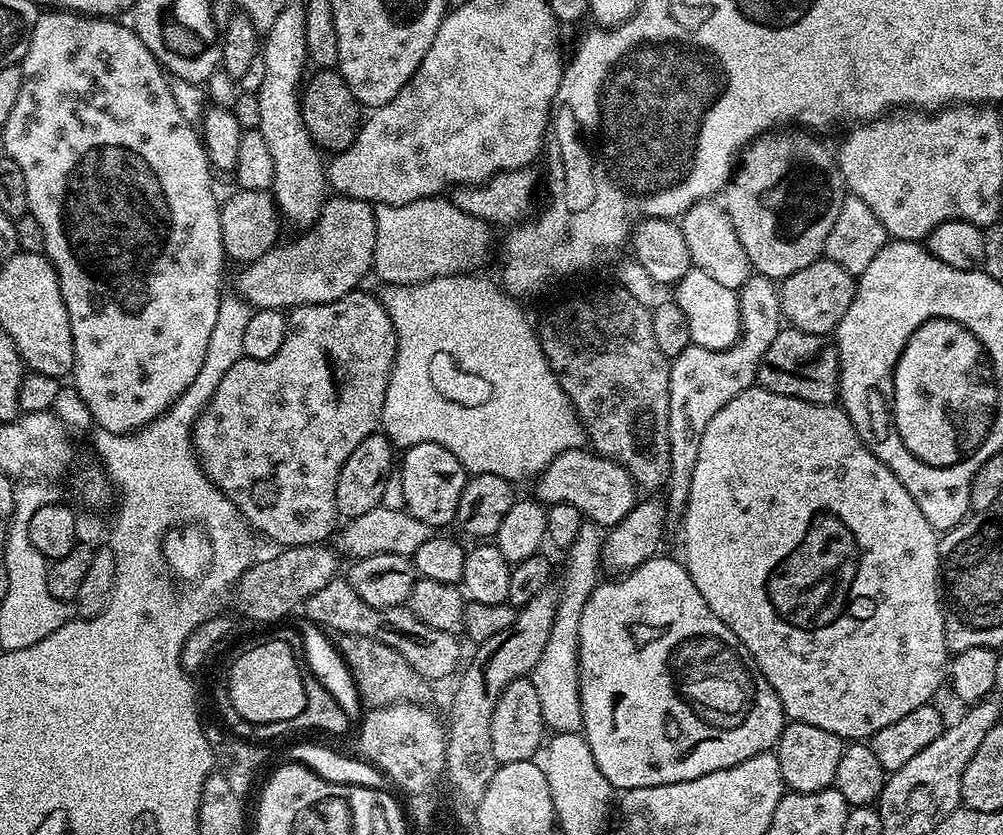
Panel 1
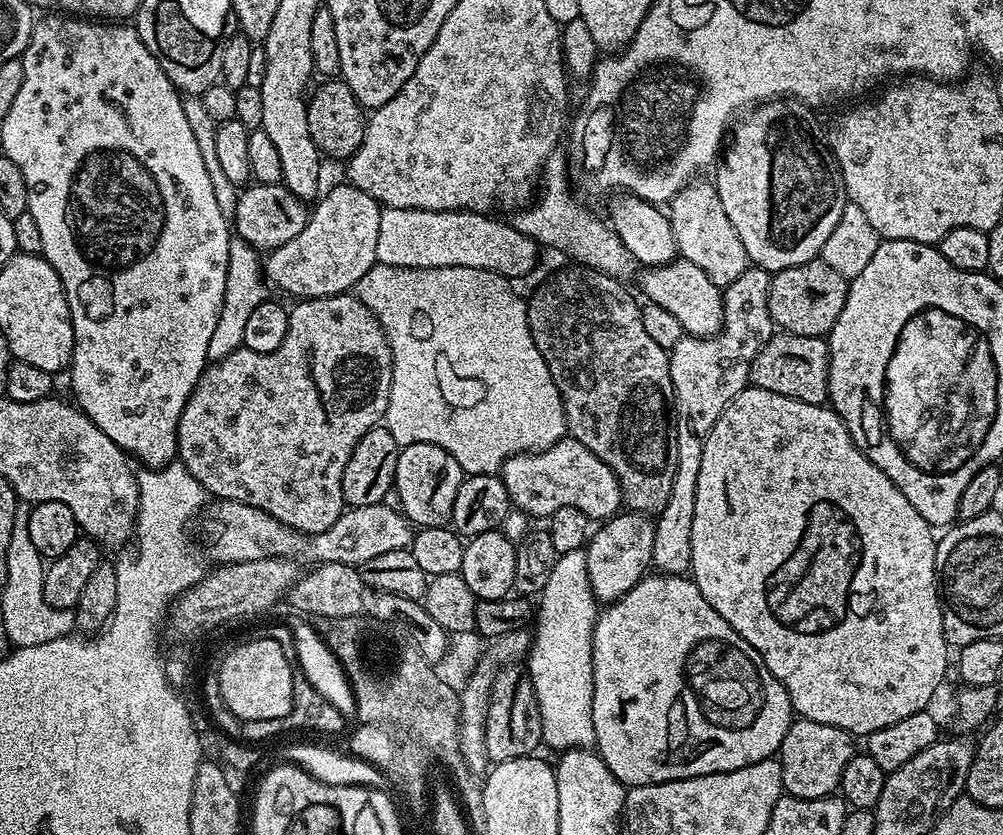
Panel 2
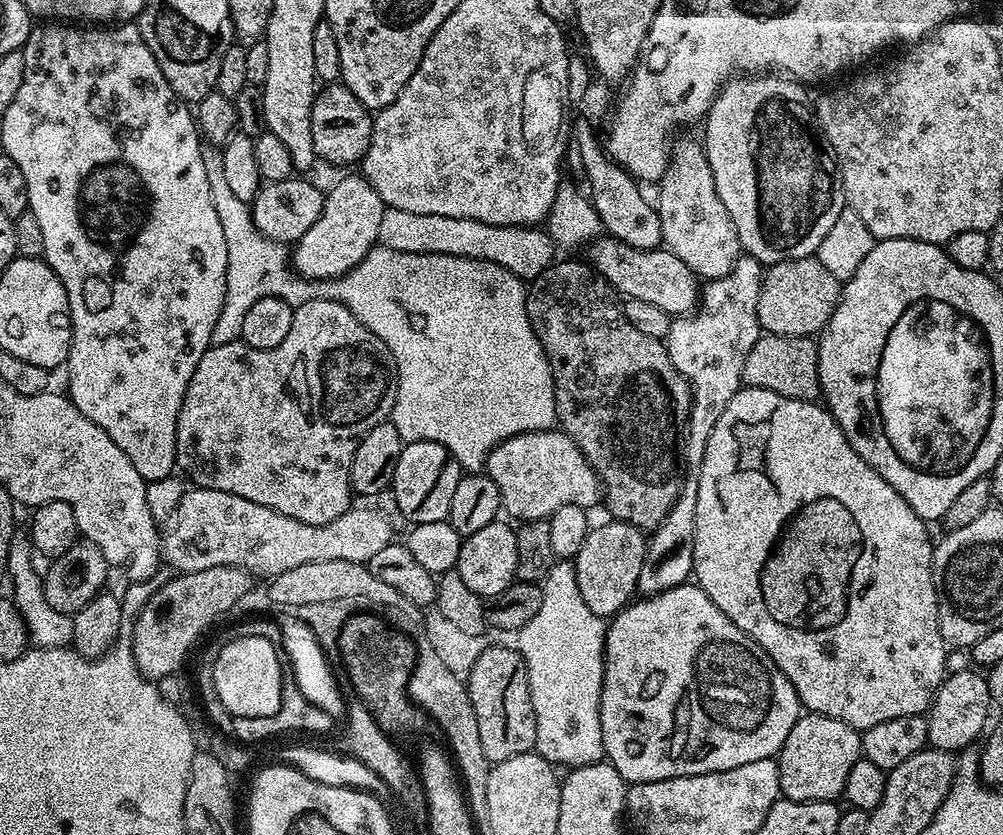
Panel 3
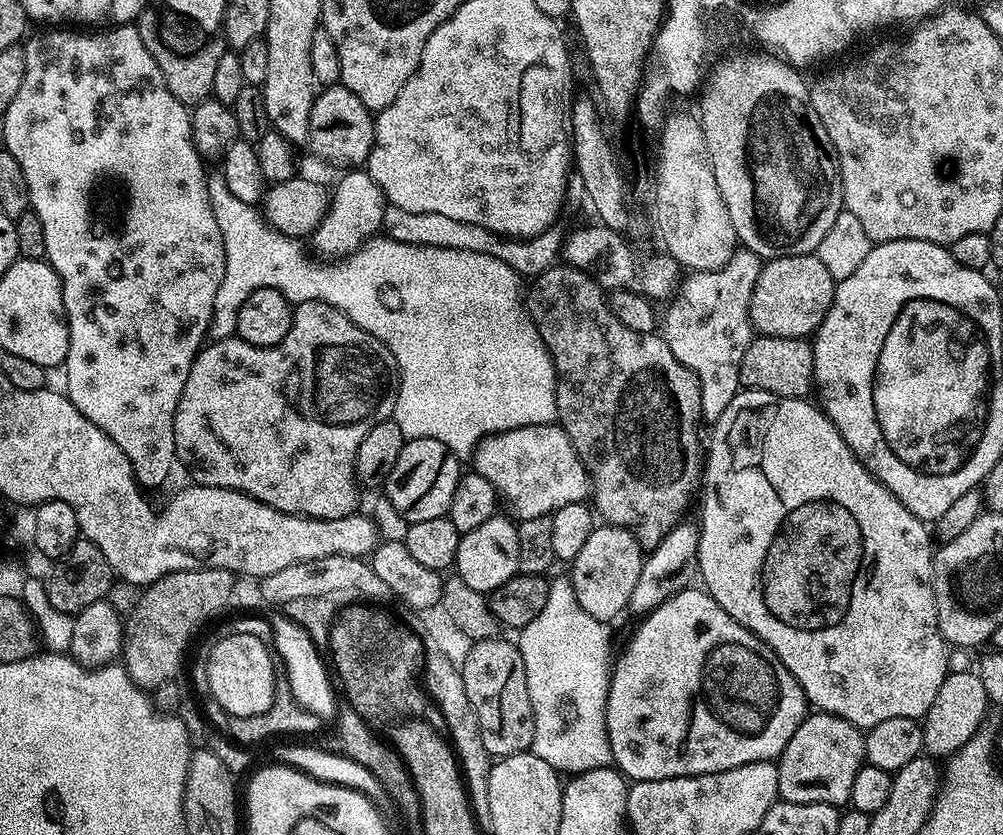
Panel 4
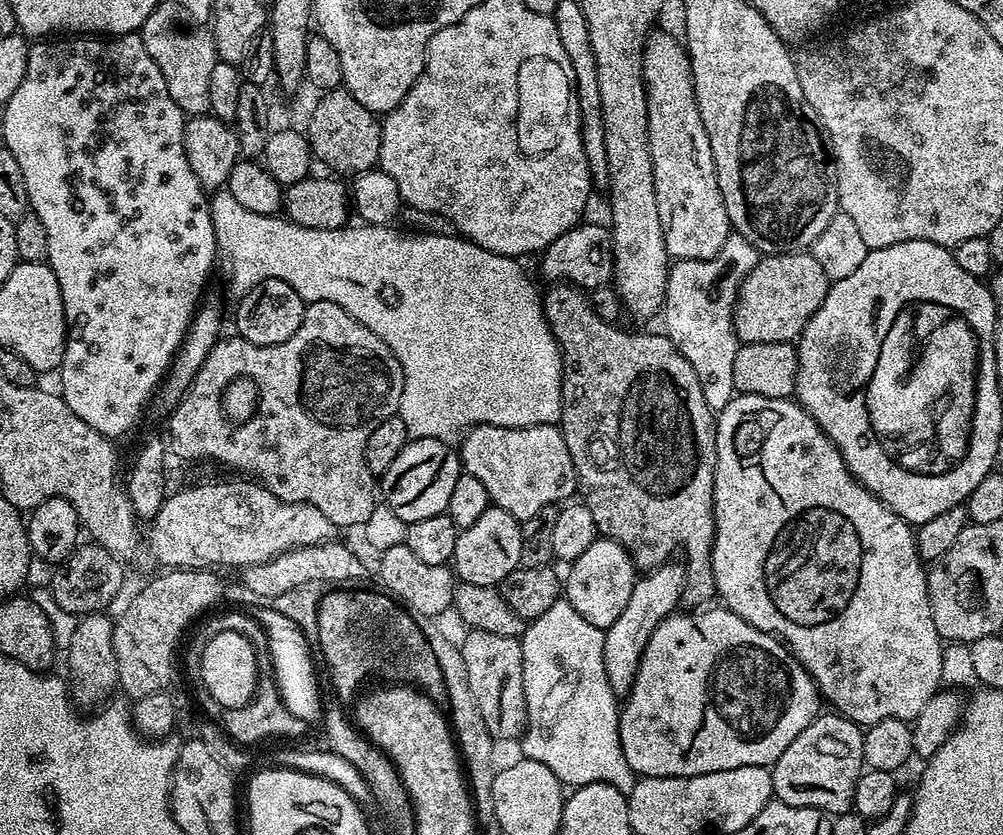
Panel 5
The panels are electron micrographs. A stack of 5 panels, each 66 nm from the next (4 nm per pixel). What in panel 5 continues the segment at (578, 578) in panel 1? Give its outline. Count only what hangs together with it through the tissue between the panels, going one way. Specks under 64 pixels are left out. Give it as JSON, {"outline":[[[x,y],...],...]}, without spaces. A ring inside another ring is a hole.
{"outline":[[[561,598],[556,600],[553,606],[550,606],[550,609],[546,610],[545,614],[531,621],[531,623],[525,627],[521,644],[523,646],[523,696],[528,718],[526,729],[520,740],[522,743],[523,757],[532,761],[542,762],[543,765],[548,765],[550,770],[553,770],[555,776],[561,780],[563,785],[569,786],[568,784],[570,784],[571,786],[569,787],[572,788],[602,781],[608,785],[614,786],[624,795],[631,793],[638,776],[628,761],[626,761],[624,751],[621,748],[619,730],[620,708],[618,705],[618,698],[611,686],[609,686],[608,679],[606,678],[603,629],[591,625],[586,618],[582,618],[582,616],[570,606],[566,598]]]}

